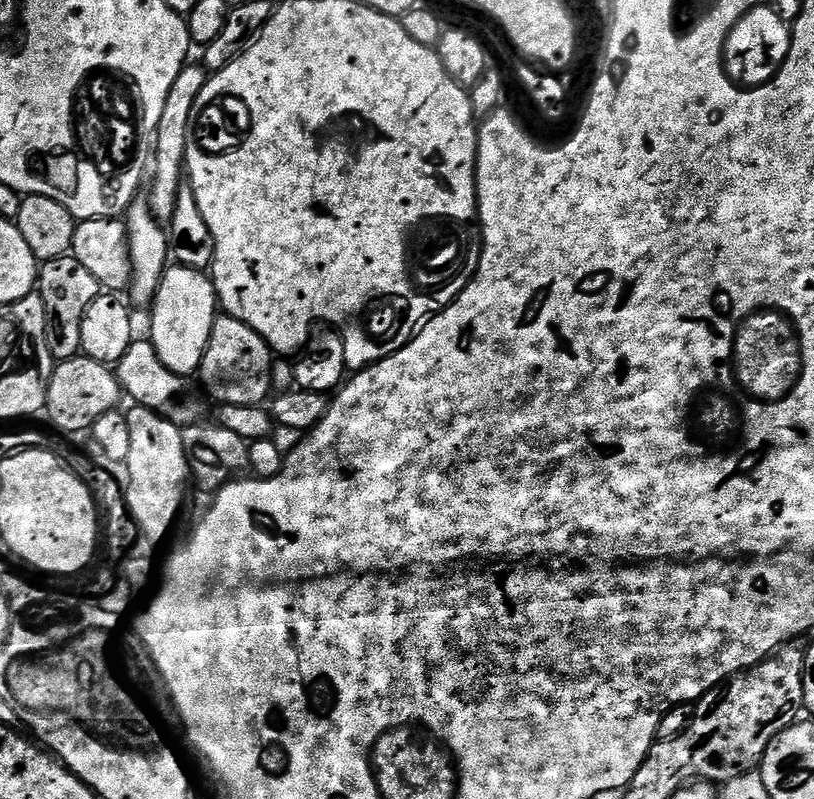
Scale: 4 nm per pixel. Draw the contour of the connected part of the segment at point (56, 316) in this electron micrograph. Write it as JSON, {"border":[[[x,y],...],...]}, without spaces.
{"border":[[[71,254],[45,260],[38,268],[38,294],[46,306],[46,342],[50,346],[53,361],[69,360],[80,352],[82,342],[82,318],[94,298],[102,295],[98,278],[82,266]]]}

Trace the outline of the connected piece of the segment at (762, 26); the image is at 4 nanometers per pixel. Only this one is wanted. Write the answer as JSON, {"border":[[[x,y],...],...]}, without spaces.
{"border":[[[758,2],[750,10],[746,10],[746,14],[742,14],[738,18],[738,22],[734,22],[734,26],[730,30],[730,34],[726,34],[726,42],[721,49],[722,63],[721,73],[726,74],[732,81],[740,87],[758,90],[769,83],[773,83],[775,79],[779,79],[787,68],[786,58],[790,54],[790,46],[792,45],[792,28],[775,12],[772,8],[767,8],[764,2]]]}

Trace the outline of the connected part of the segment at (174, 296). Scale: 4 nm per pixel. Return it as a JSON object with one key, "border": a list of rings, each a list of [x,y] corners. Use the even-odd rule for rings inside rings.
{"border":[[[168,266],[164,269],[164,277],[160,279],[160,285],[156,291],[156,297],[152,299],[150,313],[152,312],[152,333],[150,339],[157,358],[174,374],[185,378],[192,378],[199,373],[200,363],[206,354],[206,346],[210,342],[210,330],[214,326],[218,315],[218,301],[216,288],[211,279],[201,269],[186,268],[183,266]]]}

